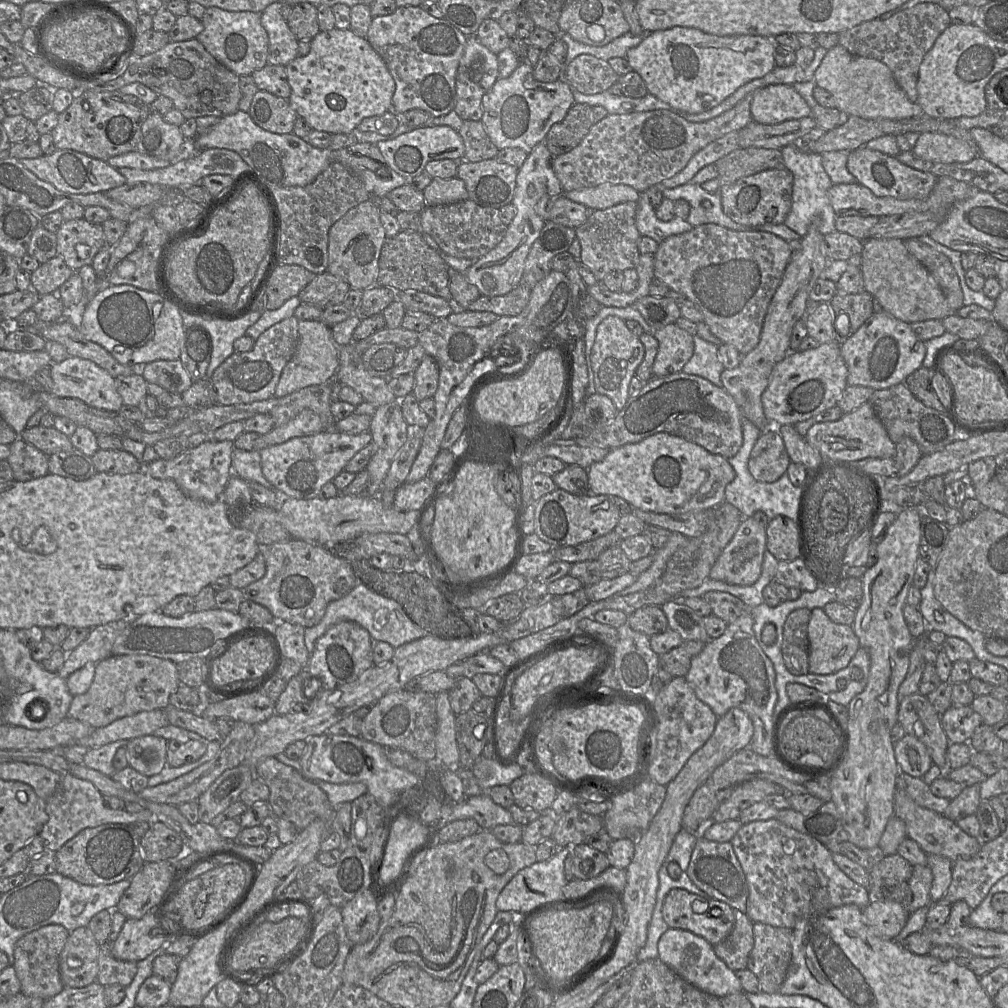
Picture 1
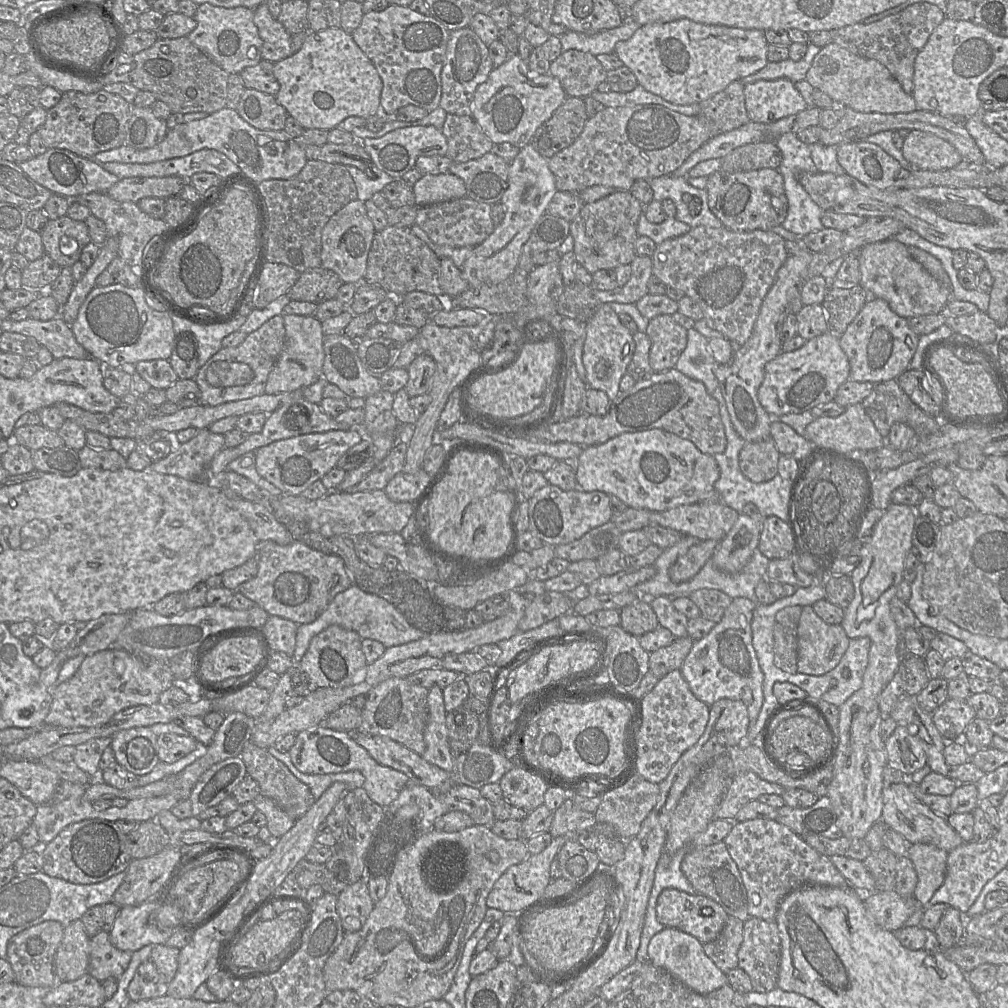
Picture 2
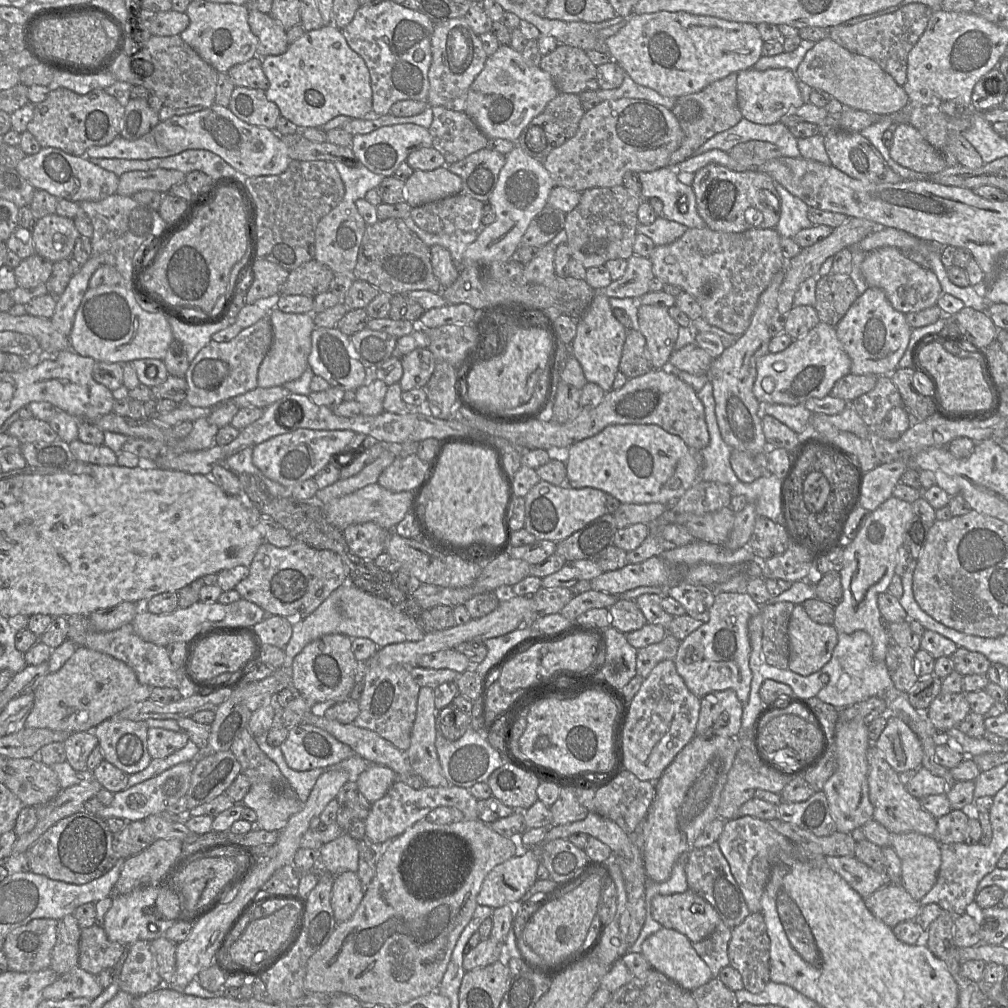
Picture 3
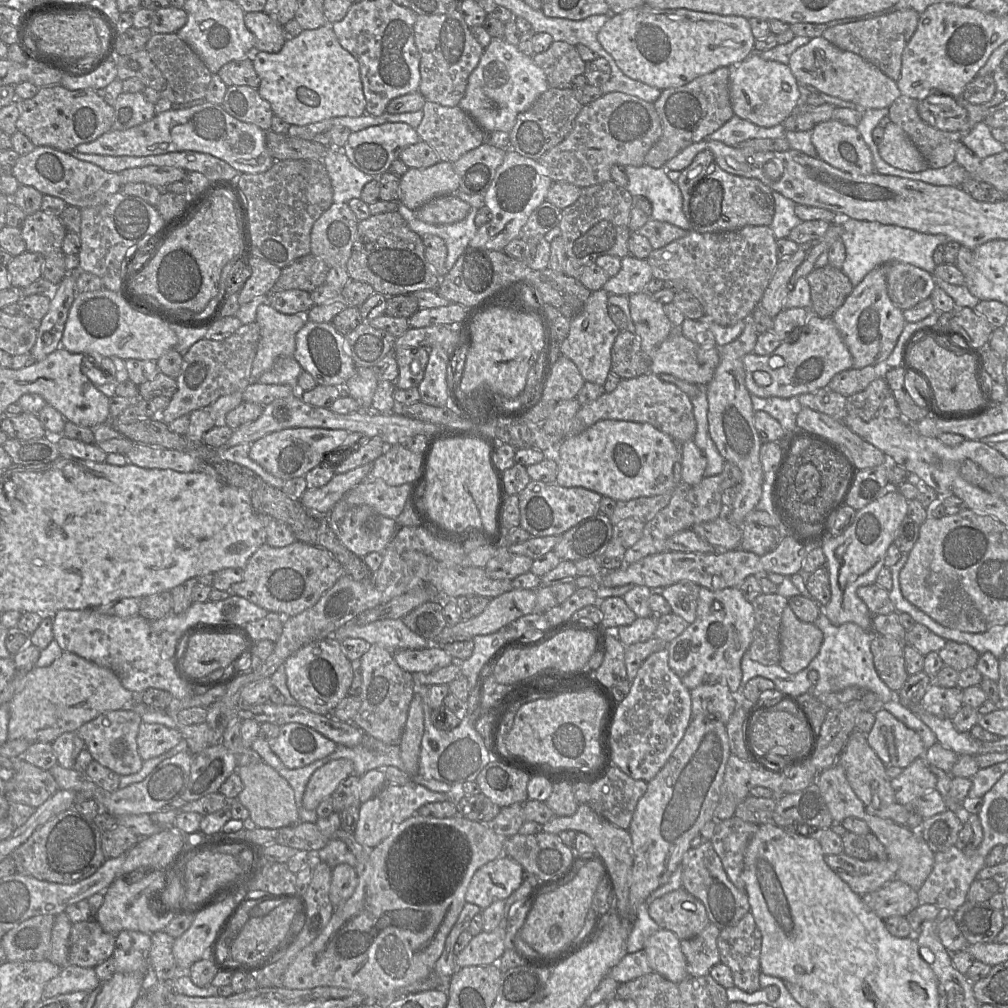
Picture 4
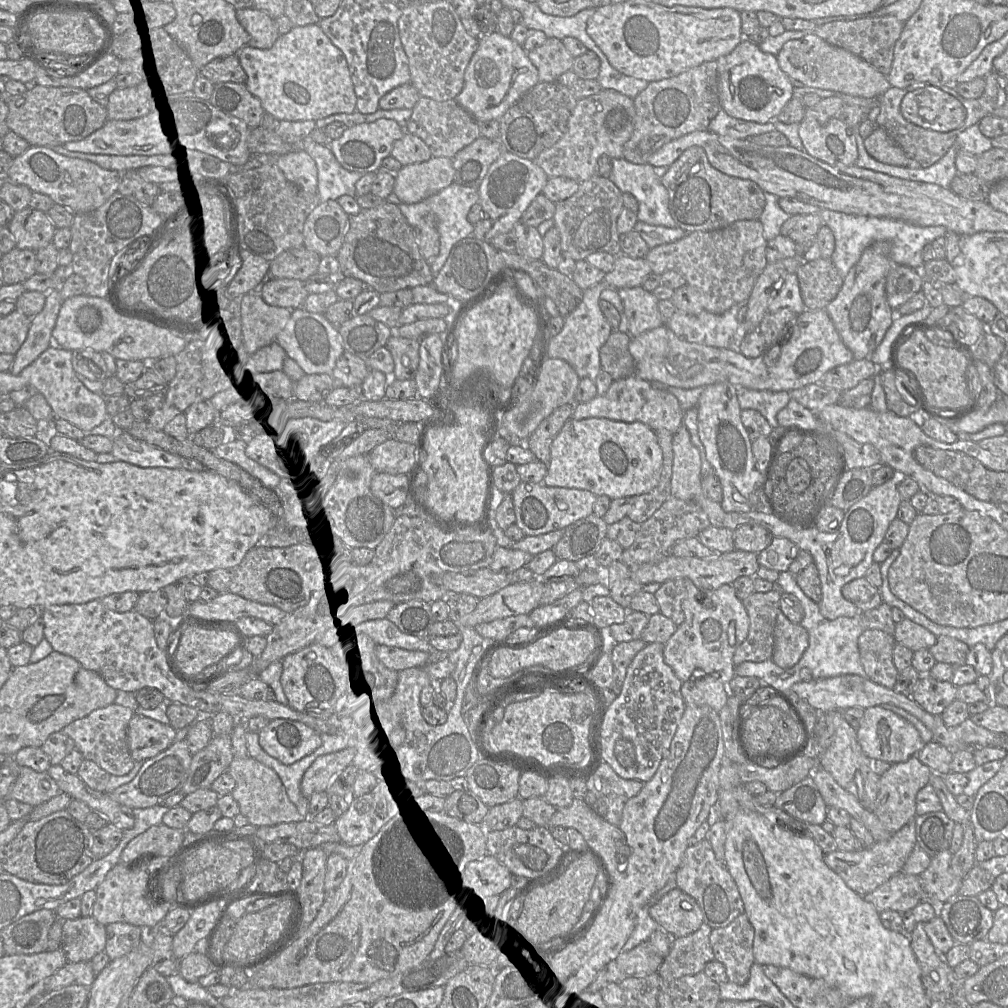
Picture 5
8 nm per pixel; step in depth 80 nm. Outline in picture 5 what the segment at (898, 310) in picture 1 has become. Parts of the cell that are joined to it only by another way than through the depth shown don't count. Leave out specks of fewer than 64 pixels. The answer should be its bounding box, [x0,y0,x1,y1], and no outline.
[886,265,923,309]

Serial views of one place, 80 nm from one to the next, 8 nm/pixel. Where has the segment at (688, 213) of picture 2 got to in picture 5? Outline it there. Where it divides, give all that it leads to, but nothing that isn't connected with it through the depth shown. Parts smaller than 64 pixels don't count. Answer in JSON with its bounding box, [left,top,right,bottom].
[608,158,677,227]

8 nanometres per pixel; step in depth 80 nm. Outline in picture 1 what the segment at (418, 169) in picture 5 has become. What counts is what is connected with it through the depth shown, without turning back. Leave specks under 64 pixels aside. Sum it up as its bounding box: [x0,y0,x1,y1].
[423,177,468,206]

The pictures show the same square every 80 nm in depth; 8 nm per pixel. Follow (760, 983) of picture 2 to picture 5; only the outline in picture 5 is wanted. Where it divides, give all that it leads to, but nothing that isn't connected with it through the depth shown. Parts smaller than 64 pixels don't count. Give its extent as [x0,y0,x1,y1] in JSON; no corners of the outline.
[710,913,754,985]

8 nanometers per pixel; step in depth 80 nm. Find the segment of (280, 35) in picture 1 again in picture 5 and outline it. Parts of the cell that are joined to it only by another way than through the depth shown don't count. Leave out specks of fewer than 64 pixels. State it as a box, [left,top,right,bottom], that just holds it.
[236,8,280,49]

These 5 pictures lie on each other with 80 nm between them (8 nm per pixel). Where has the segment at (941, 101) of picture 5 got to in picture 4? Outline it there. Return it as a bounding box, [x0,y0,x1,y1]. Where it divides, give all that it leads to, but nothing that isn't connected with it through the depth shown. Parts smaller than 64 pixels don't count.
[918,93,966,130]

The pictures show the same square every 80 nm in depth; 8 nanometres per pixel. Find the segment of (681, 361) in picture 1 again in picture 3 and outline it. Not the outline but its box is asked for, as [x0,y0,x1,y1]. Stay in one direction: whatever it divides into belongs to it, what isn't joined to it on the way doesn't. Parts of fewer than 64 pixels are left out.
[638,305,680,370]

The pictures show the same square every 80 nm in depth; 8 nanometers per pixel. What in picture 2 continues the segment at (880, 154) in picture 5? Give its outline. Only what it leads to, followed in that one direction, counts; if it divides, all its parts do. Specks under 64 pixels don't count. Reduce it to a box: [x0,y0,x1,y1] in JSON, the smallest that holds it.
[901,130,964,170]

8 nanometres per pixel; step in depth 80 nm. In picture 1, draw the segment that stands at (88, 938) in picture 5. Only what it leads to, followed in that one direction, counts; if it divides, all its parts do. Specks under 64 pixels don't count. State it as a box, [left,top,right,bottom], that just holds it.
[97,944,137,987]

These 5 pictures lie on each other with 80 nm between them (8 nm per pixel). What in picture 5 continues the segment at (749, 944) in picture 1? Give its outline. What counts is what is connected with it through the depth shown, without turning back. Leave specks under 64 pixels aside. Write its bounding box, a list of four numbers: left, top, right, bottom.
[657,924,714,983]

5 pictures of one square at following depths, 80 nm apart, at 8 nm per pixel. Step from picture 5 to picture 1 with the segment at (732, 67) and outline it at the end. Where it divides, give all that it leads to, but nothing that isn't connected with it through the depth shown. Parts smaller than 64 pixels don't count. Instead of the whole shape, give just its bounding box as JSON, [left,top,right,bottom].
[751,84,812,124]

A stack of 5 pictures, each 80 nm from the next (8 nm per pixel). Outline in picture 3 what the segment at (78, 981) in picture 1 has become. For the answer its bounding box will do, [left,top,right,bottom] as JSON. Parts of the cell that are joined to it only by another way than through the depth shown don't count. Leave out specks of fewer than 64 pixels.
[51,915,81,975]

